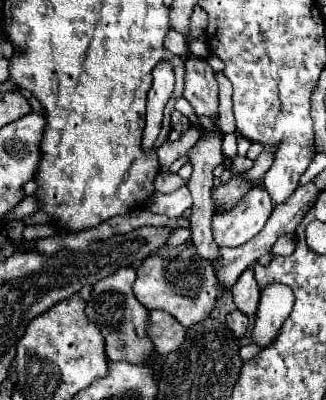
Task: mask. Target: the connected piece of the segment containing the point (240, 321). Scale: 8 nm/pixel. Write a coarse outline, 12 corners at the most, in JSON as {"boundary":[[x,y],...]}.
{"boundary":[[241,311],[227,315],[227,325],[237,339],[243,339],[249,317]]}

